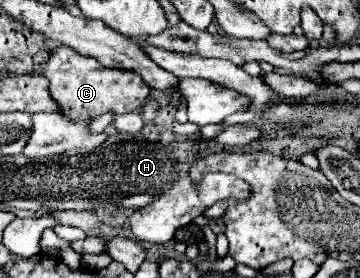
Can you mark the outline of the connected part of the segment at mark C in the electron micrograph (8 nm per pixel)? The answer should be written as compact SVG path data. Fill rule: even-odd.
M68 46L52 50L48 62L44 62L44 76L50 80L50 94L70 120L94 120L104 112L130 114L136 112L148 98L150 88L136 72L114 70L100 66L94 58L80 56Z

